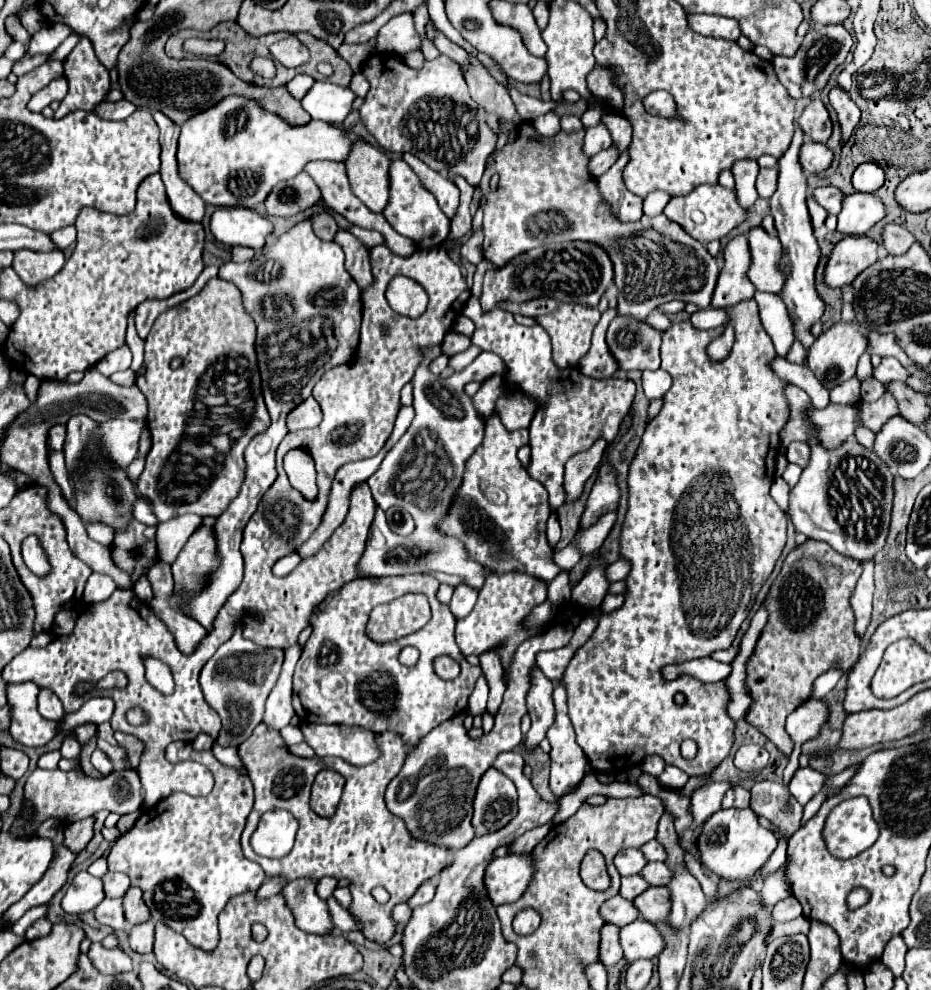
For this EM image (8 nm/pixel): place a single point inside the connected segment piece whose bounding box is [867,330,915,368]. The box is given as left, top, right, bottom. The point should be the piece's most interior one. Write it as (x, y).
(881, 344)

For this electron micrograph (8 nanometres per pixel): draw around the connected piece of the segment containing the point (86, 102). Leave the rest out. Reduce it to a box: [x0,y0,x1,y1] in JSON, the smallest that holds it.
[55,38,109,118]

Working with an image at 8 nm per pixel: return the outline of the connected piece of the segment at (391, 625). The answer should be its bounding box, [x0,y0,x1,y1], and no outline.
[367,594,429,642]

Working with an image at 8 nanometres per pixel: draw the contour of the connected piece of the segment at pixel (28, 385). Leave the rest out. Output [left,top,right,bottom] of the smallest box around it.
[23,376,41,404]

